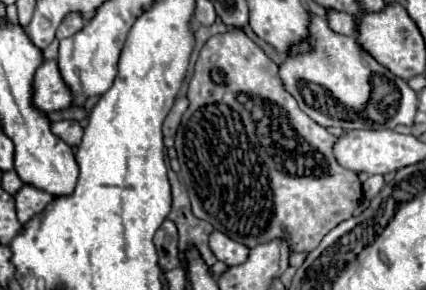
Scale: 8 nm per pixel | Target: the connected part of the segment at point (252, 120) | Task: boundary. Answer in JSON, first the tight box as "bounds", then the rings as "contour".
{"bounds":[176,31,362,253],"contour":[[[226,31],[220,35],[212,35],[204,47],[200,49],[196,67],[194,67],[194,75],[190,79],[190,87],[188,87],[188,109],[182,115],[182,123],[178,127],[176,133],[176,151],[178,151],[178,161],[180,161],[180,175],[184,179],[184,185],[188,189],[190,201],[192,201],[192,213],[198,219],[208,221],[216,231],[222,231],[224,235],[228,235],[230,239],[246,245],[246,247],[256,247],[260,243],[268,243],[272,239],[286,239],[290,245],[292,253],[310,253],[314,247],[318,247],[318,243],[322,241],[322,237],[326,235],[326,231],[330,231],[330,227],[336,227],[342,219],[350,219],[350,215],[354,213],[354,209],[360,205],[362,199],[362,183],[358,179],[358,175],[350,169],[344,169],[332,153],[332,145],[334,145],[334,135],[330,135],[322,125],[318,125],[316,121],[312,121],[296,103],[296,99],[284,89],[284,83],[278,75],[278,65],[274,65],[264,51],[252,41],[248,39],[242,31]]]}

